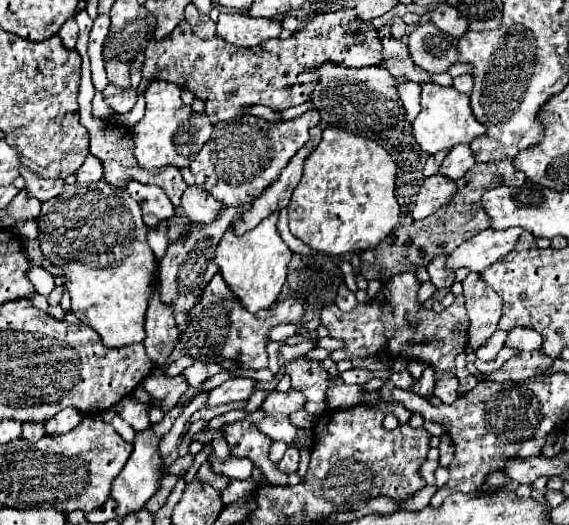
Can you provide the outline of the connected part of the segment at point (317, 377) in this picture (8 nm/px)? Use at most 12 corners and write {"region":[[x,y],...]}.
{"region":[[303,358],[285,364],[291,388],[305,394],[305,410],[325,408],[327,372]]}

